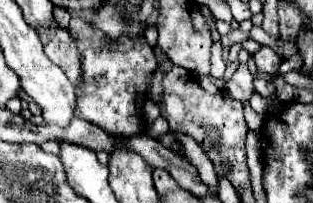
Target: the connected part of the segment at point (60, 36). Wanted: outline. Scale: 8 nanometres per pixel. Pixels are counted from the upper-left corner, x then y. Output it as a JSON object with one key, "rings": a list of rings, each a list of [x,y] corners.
{"rings":[[[53,27],[47,31],[39,29],[37,35],[41,39],[45,55],[65,71],[65,75],[71,79],[73,85],[79,85],[79,79],[81,79],[79,53],[67,29],[61,29],[61,27]]]}

